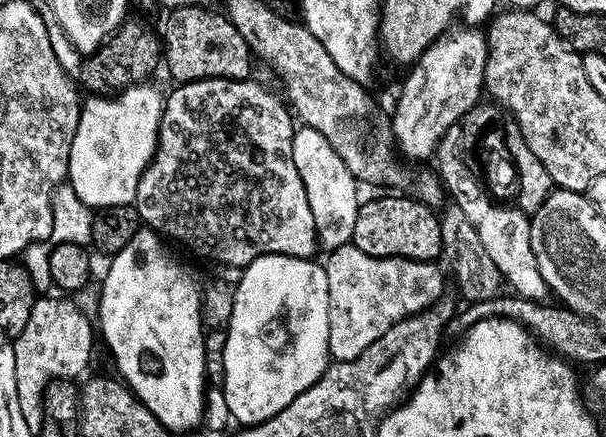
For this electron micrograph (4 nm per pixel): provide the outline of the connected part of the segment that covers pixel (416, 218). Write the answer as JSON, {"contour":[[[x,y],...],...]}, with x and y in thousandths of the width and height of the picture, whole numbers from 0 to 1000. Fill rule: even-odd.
{"contour":[[[680,446],[622,451],[591,476],[579,558],[592,565],[592,574],[620,588],[670,588],[680,597],[719,600],[731,579],[728,501],[710,471]]]}

